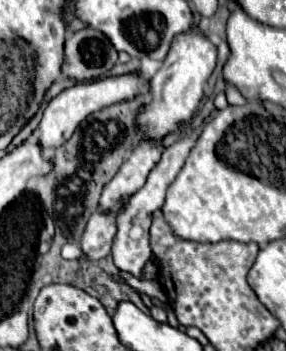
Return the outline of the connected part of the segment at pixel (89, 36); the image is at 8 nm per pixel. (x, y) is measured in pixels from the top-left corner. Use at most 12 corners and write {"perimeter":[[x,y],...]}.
{"perimeter":[[83,28],[67,38],[63,74],[103,78],[117,50],[103,32]]}

